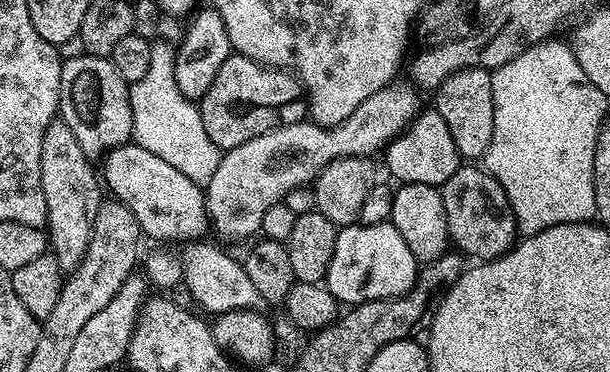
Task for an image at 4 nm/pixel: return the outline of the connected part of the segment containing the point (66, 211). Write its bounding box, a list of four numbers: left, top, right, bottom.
[41,119,105,271]

